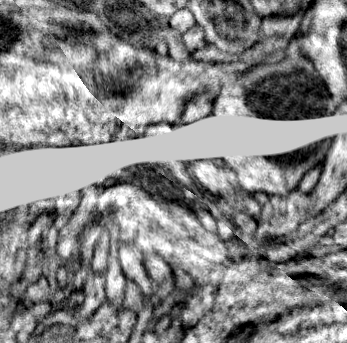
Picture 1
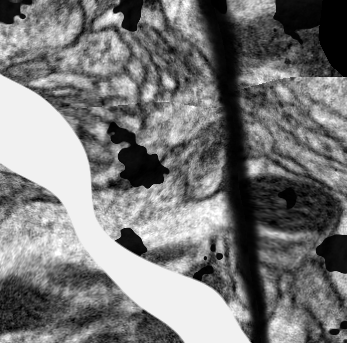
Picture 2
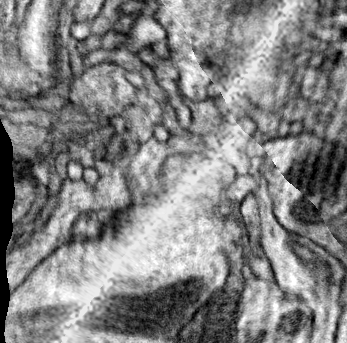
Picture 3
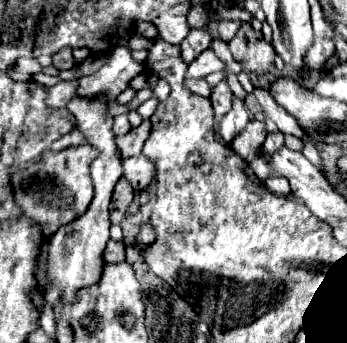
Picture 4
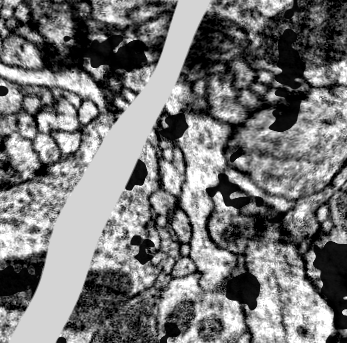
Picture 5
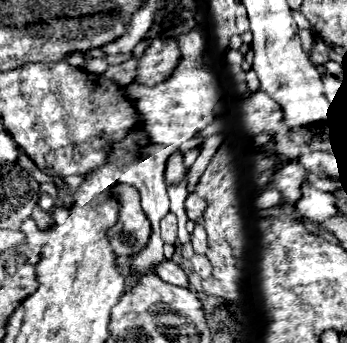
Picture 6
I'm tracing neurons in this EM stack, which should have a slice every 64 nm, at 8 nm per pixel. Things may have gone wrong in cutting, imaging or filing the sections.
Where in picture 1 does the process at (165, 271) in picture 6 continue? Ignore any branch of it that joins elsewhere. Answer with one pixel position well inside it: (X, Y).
(194, 39)

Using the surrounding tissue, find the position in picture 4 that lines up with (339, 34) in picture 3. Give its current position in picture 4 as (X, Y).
(24, 67)

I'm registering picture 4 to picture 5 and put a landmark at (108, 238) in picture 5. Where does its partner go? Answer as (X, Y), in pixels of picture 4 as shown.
(202, 229)

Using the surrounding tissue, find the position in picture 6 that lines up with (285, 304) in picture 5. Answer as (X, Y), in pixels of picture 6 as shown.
(66, 312)

